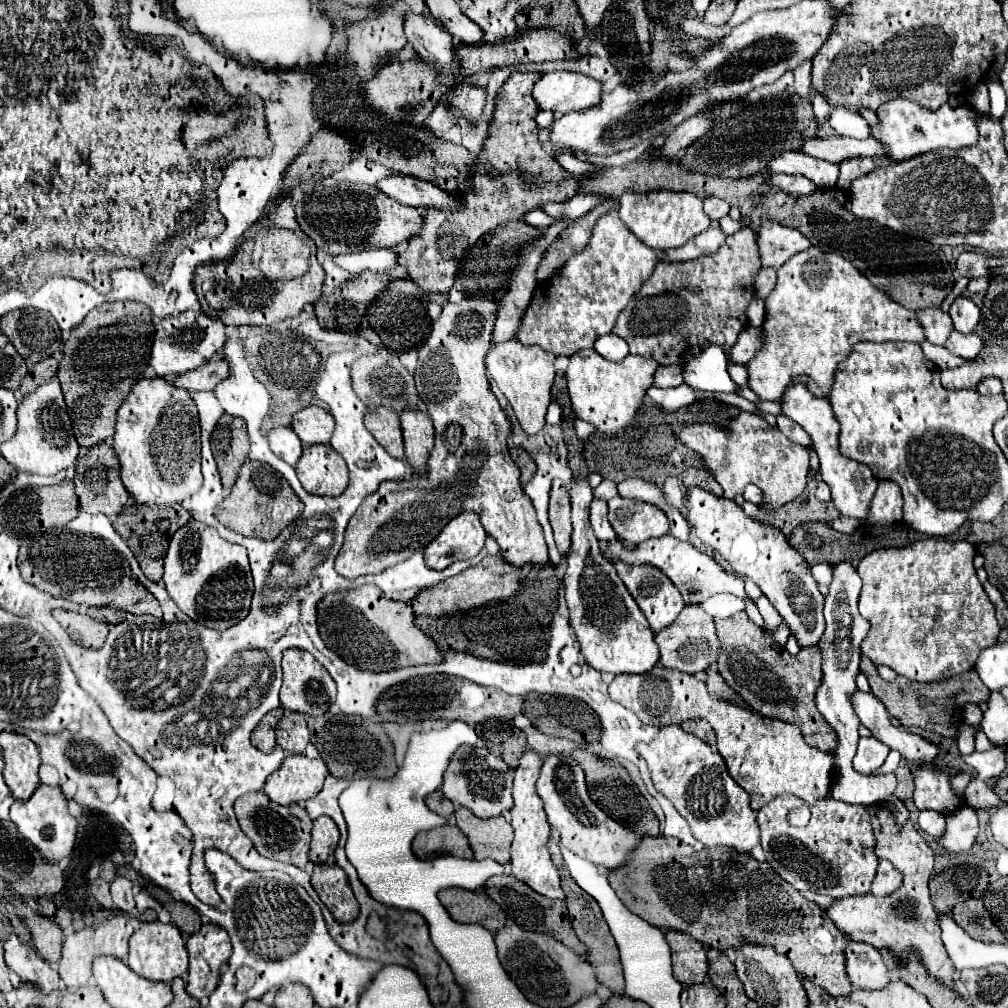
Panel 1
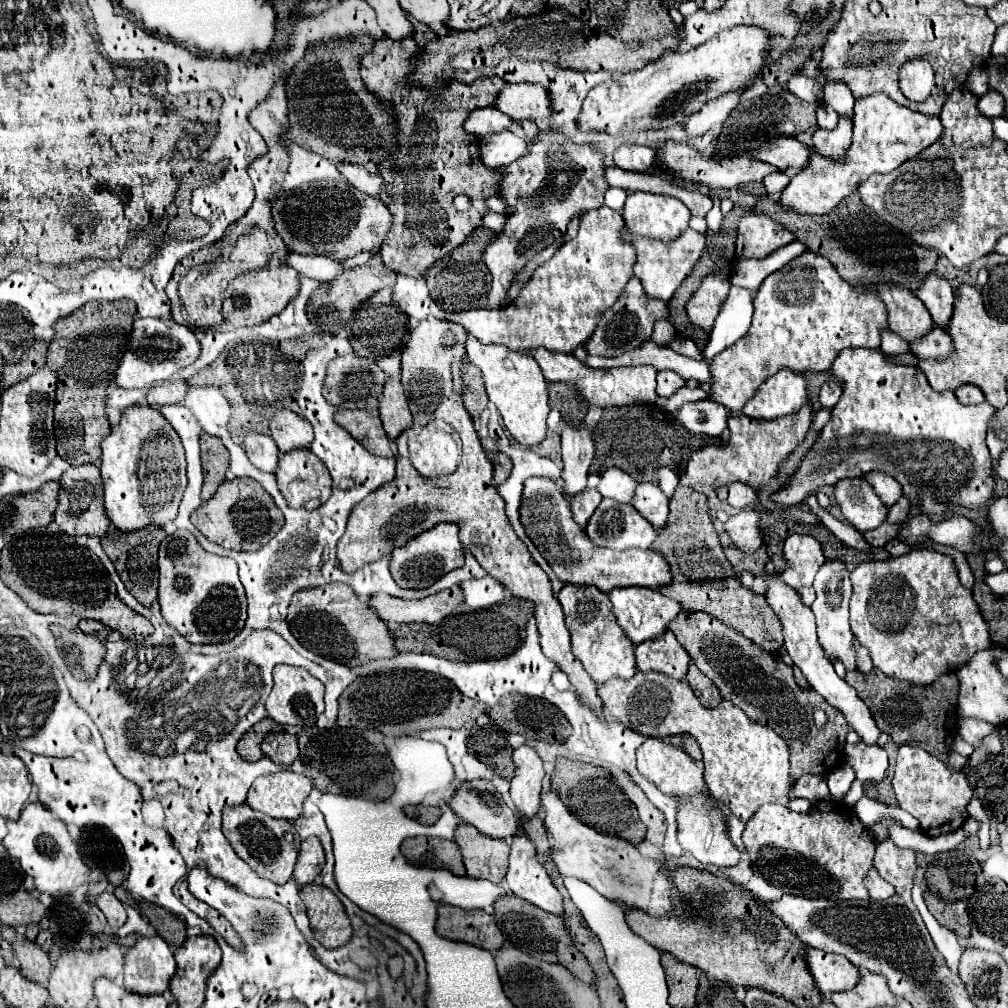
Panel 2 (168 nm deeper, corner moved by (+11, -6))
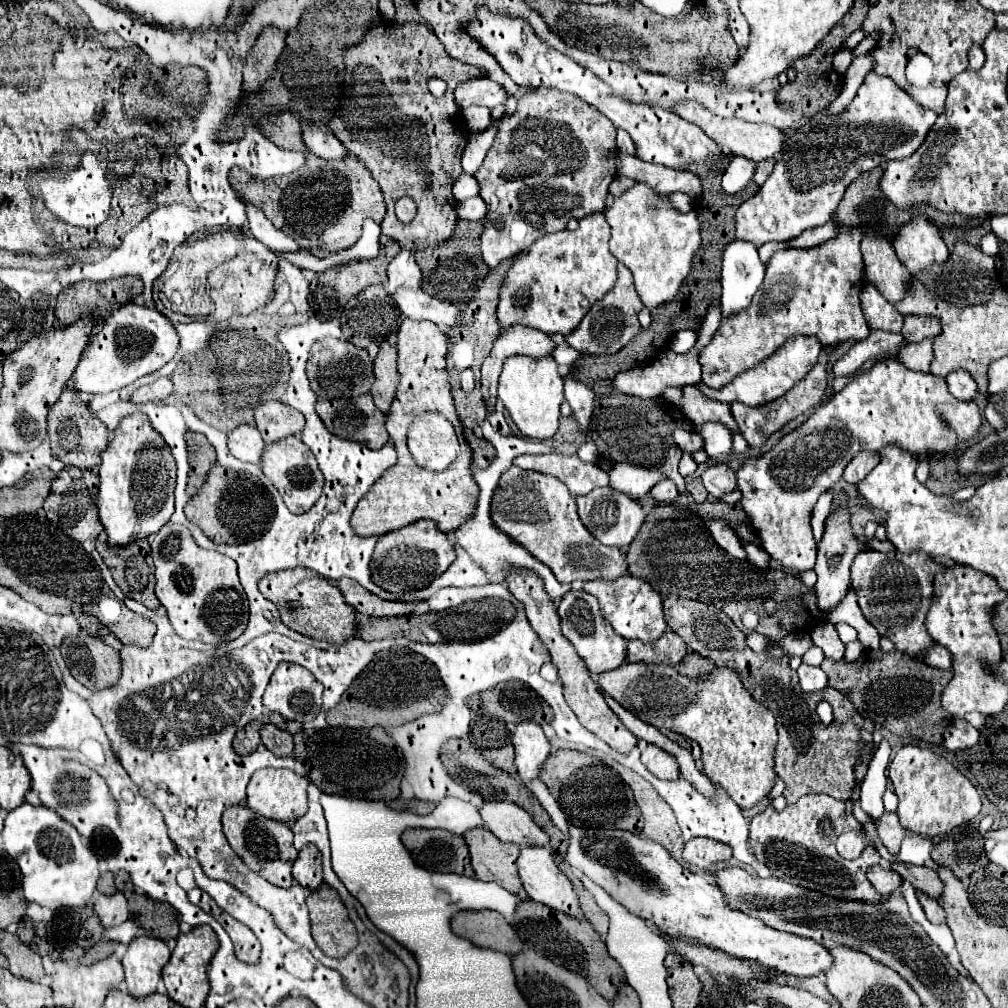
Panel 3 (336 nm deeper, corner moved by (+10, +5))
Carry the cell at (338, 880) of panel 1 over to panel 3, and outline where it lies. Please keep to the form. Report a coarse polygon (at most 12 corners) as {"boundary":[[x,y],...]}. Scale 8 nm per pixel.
{"boundary":[[323,883],[307,897],[315,943],[345,957],[357,931],[339,893]]}

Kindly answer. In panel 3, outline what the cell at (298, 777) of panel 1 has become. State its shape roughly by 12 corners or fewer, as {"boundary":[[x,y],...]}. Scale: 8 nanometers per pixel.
{"boundary":[[259,769],[247,805],[293,823],[305,815],[309,779],[291,769]]}

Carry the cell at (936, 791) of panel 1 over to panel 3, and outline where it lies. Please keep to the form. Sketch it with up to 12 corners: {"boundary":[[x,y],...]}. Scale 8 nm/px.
{"boundary":[[903,745],[887,767],[901,827],[937,837],[981,811],[945,757]]}

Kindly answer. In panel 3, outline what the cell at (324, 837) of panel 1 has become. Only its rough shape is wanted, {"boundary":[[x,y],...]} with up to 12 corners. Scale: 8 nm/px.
{"boundary":[[305,845],[293,863],[293,877],[307,889],[323,883],[321,853]]}

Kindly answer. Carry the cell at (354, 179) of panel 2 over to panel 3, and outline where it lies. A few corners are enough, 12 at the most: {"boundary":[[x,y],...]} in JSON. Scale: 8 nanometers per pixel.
{"boundary":[[301,123],[305,145],[321,159],[345,159],[345,145],[317,123]]}

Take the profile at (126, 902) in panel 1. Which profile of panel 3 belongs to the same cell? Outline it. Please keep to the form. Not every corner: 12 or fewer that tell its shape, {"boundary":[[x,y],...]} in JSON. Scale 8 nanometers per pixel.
{"boundary":[[121,891],[95,897],[95,913],[103,927],[129,919]]}

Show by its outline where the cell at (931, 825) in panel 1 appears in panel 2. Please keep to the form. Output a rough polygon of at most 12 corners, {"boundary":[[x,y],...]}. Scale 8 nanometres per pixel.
{"boundary":[[863,796],[856,816],[872,827],[892,820],[902,828],[918,830],[918,820],[894,804]]}

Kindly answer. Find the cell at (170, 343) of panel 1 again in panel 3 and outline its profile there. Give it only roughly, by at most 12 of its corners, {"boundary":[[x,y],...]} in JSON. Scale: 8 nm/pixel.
{"boundary":[[113,311],[73,373],[73,389],[109,393],[179,349],[163,313]]}

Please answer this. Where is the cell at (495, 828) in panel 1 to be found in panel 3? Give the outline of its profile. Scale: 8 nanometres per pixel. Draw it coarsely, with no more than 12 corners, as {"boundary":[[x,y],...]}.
{"boundary":[[485,827],[469,829],[477,879],[523,891],[515,867],[519,845]]}

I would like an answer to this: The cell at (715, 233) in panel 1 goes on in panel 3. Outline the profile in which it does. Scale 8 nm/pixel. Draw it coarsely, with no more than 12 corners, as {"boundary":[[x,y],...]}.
{"boundary":[[633,185],[605,213],[647,309],[701,247],[695,211]]}

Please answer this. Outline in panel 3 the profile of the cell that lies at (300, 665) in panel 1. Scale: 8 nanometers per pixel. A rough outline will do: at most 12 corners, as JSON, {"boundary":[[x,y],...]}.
{"boundary":[[277,665],[263,705],[309,723],[321,711],[323,685],[309,669]]}

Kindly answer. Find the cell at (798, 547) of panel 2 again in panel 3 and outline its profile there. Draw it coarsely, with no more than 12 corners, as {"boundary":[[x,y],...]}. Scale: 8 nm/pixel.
{"boundary":[[897,359],[739,467],[765,551],[813,569],[809,515],[859,451],[947,477],[977,403]]}

